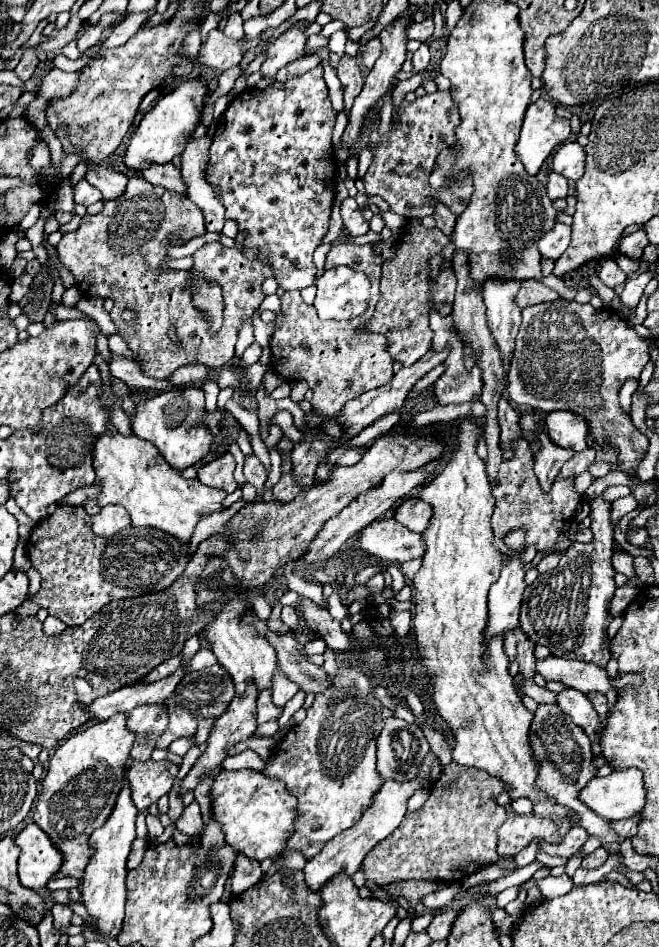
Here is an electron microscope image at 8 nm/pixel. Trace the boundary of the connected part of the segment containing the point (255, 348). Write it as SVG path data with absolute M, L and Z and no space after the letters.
M253 343L245 349L245 353L241 355L241 367L249 367L253 363L257 363L261 357L261 345L259 343Z

